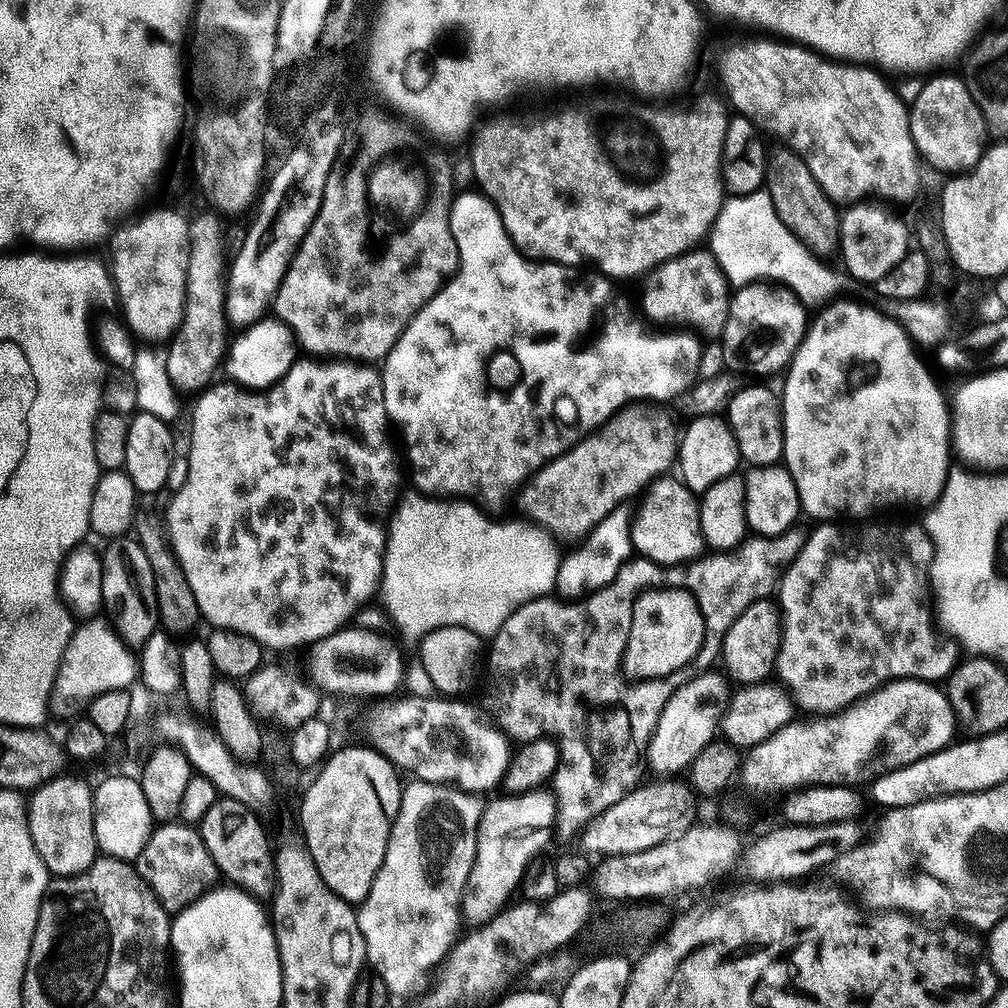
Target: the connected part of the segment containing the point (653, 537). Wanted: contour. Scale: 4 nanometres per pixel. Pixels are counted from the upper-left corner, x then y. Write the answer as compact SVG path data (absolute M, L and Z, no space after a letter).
M672 474L653 480L638 503L640 509L635 509L632 518L632 547L643 559L665 566L683 566L705 551L698 496L684 485L683 480Z

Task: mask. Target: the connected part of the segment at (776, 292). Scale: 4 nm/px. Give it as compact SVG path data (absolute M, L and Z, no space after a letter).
M757 282L739 285L731 293L726 314L724 360L736 374L749 372L752 378L768 378L771 372L783 373L810 323L809 309L782 284Z

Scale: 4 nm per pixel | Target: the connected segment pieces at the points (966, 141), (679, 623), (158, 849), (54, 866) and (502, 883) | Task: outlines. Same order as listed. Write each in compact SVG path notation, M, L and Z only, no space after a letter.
M936 76L933 80L924 80L920 86L920 93L912 100L908 109L908 121L910 122L910 134L914 138L914 146L920 153L923 163L932 168L937 168L943 174L959 174L974 167L989 147L990 129L984 120L982 110L978 110L978 102L970 94L963 79L956 76Z
M655 588L648 589L645 592L641 592L640 596L632 604L632 614L631 614L631 628L628 631L627 646L623 654L623 662L621 668L624 670L626 676L636 682L643 682L646 680L656 680L656 679L667 679L671 677L670 674L678 671L680 668L684 667L700 650L704 636L706 634L706 617L701 614L700 606L695 599L694 595L683 588Z
M166 822L153 831L146 842L146 850L134 861L134 867L140 877L148 883L156 900L170 914L181 912L215 885L218 873L206 842L202 842L199 831L193 825L183 822Z
M61 774L47 780L31 793L28 805L30 838L34 838L34 850L42 858L53 877L82 874L98 858L94 834L93 785L76 776Z
M551 791L520 792L501 797L501 800L483 805L476 831L474 866L461 904L461 919L472 928L483 927L504 910L532 862L554 836L556 797Z

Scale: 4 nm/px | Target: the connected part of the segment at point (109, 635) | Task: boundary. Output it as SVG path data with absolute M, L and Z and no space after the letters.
M88 618L72 633L64 651L60 670L52 687L50 712L55 716L72 718L79 710L87 709L88 703L106 690L131 689L138 680L138 660L133 649L125 644L116 629L104 618Z

